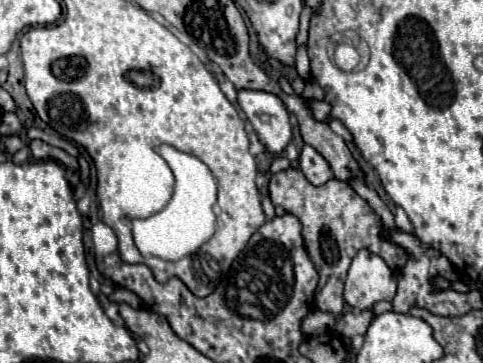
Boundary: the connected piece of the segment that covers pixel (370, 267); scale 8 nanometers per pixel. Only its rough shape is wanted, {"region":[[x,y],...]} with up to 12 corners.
{"region":[[361,249],[345,279],[345,301],[369,309],[391,301],[387,263]]}

